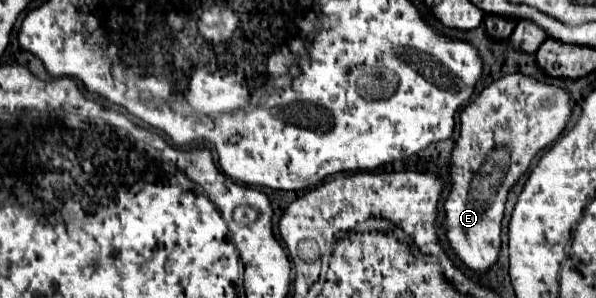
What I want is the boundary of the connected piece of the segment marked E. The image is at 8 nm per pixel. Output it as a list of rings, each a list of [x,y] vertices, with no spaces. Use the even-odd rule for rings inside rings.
[[[512,73],[488,85],[462,115],[460,139],[452,151],[452,193],[446,201],[446,237],[456,255],[474,271],[486,271],[500,251],[500,227],[510,187],[534,155],[558,139],[572,117],[568,89]]]

